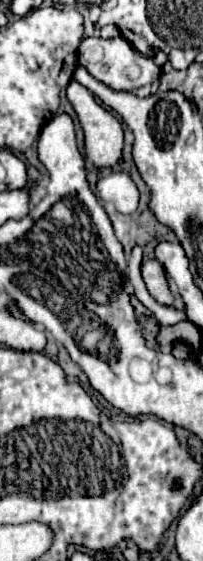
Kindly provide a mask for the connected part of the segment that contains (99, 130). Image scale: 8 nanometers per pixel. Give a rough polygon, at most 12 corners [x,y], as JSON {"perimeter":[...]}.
{"perimeter":[[75,88],[67,96],[83,124],[87,160],[115,166],[121,122]]}

